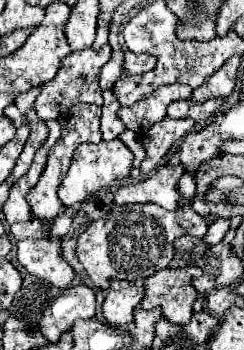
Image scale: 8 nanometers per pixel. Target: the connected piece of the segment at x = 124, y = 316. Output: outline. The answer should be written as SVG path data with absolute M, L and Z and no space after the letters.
M111 280L109 294L103 302L103 314L111 326L125 328L133 320L135 306L143 300L145 286L127 280Z

